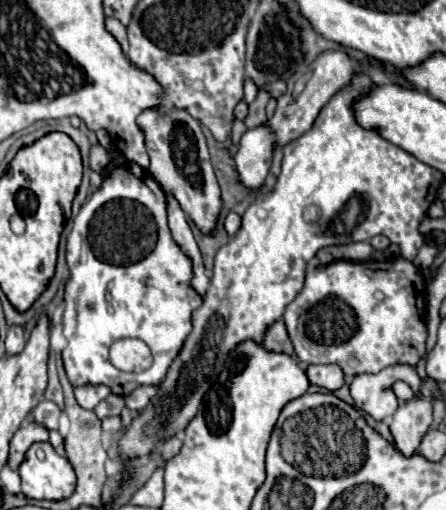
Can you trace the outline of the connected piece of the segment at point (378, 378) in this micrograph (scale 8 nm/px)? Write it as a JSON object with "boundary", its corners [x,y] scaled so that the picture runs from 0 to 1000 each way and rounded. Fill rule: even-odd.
{"boundary":[[[874,718],[870,725],[857,725],[852,733],[803,733],[789,753],[785,753],[785,773],[794,784],[803,784],[803,796],[825,808],[830,816],[839,816],[843,824],[861,824],[861,820],[874,820],[888,800],[892,800],[892,780],[888,773],[874,765],[883,749],[901,745],[917,753],[928,769],[942,769],[942,741],[937,733],[924,725],[924,718]]]}

